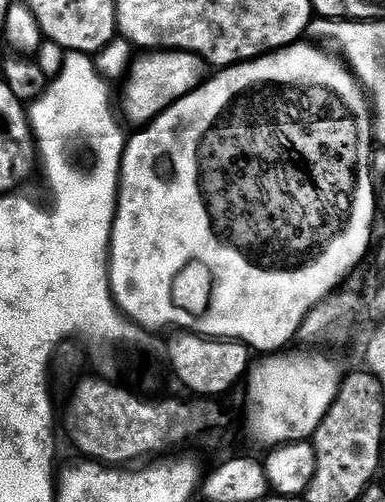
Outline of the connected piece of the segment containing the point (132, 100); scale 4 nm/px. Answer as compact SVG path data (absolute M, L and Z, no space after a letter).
M162 50L149 52L145 62L134 61L127 74L129 80L129 107L125 114L137 124L148 124L168 108L173 102L178 102L185 94L190 94L206 81L207 63L199 54L188 54L186 50Z

